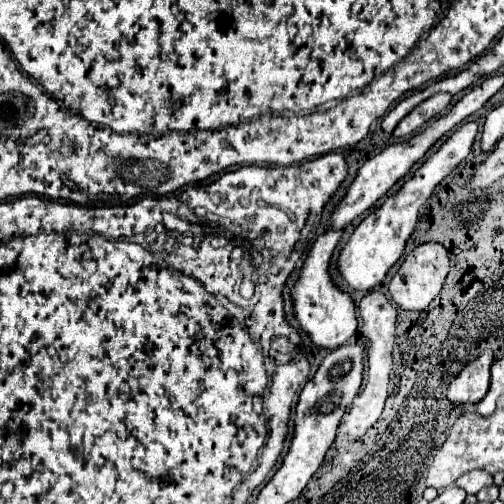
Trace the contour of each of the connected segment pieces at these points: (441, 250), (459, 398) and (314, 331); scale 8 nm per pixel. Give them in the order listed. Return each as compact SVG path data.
M438 242L420 244L406 256L400 270L392 276L392 280L388 284L390 296L396 302L396 306L400 306L402 310L420 310L420 308L424 310L440 294L448 270L450 270L450 260L448 260L448 252L442 244L438 244Z
M490 350L470 362L448 386L448 400L452 404L476 404L486 396L490 386L490 366L494 356Z
M328 230L326 234L318 236L318 240L314 242L302 272L300 272L300 280L294 286L292 292L292 300L294 300L294 312L296 312L296 320L300 322L302 330L310 336L310 340L316 346L334 350L338 346L342 346L344 342L348 342L354 334L356 334L356 306L354 300L348 292L342 292L330 276L330 258L338 246L338 242L342 240L344 230Z

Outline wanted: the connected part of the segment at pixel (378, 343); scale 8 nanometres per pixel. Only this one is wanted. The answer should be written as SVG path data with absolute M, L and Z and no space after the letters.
M370 290L362 302L360 302L360 316L362 316L362 336L366 338L366 346L368 346L368 382L364 386L364 390L358 394L358 398L354 398L354 402L348 406L346 414L344 414L344 426L346 426L346 434L352 438L360 438L364 436L374 422L380 418L384 402L388 398L388 378L390 378L390 370L392 370L392 346L394 346L394 324L396 324L396 306L392 304L392 300L380 290Z

